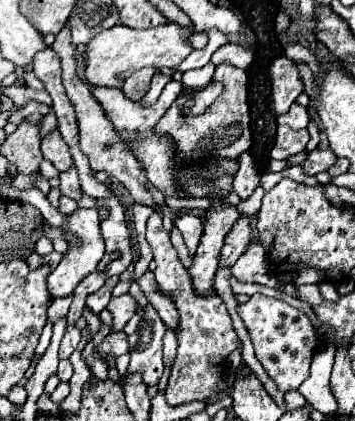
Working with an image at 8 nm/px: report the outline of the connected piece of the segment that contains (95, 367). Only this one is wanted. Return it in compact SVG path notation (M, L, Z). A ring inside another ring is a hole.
M90 341L85 346L84 350L82 351L82 357L88 363L91 372L93 373L96 378L99 380L106 380L108 379L108 369L107 364L105 361L101 361L95 359L90 352L93 351L93 343Z

